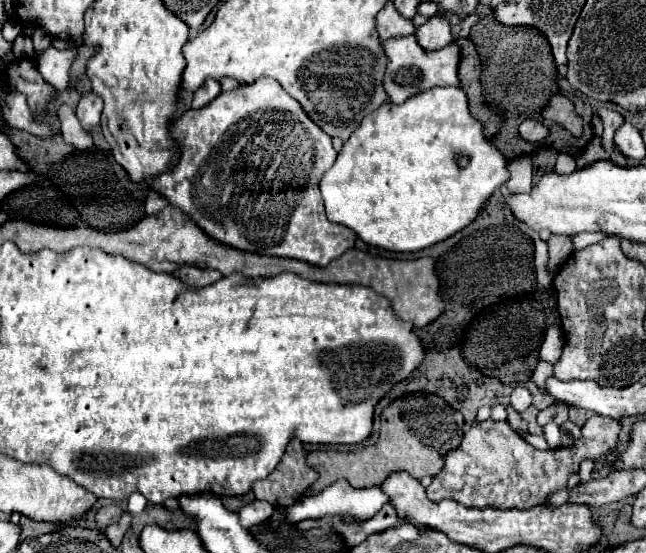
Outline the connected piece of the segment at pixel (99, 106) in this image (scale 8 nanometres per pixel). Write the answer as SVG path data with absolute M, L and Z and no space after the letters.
M93 92L83 94L83 98L77 106L77 118L79 118L81 126L85 128L85 132L91 134L99 126L101 110L103 110L103 100L97 94L93 94Z

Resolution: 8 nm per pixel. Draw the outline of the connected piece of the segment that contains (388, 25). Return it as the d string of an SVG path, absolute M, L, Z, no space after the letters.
M387 2L385 8L375 16L375 24L377 24L377 32L379 32L379 40L387 40L393 36L409 36L415 32L415 26L411 20L399 16L399 12L395 10L393 2Z

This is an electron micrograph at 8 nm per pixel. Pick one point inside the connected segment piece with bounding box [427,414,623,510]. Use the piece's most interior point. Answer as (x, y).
(493, 466)

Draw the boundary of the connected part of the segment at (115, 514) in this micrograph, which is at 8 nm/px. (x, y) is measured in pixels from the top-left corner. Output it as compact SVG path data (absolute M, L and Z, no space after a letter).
M107 504L107 506L103 506L103 508L97 510L95 522L97 522L99 526L109 526L109 524L117 522L117 518L119 518L121 514L123 514L121 506L117 506L117 504Z

